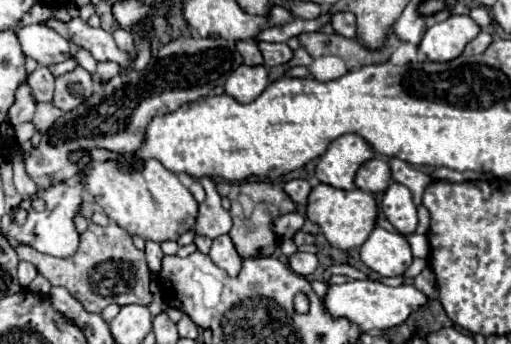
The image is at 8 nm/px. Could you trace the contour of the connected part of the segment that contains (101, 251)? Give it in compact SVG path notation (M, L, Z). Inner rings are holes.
M90 223L88 231L80 235L80 249L66 259L36 253L36 249L28 249L28 245L20 245L16 253L22 261L34 263L40 275L44 275L52 285L66 287L88 313L102 313L112 303L120 307L132 303L148 307L152 303L152 293L150 293L152 279L150 279L146 255L144 251L138 251L134 247L132 235L122 227L118 227L116 223L110 223L106 227Z

